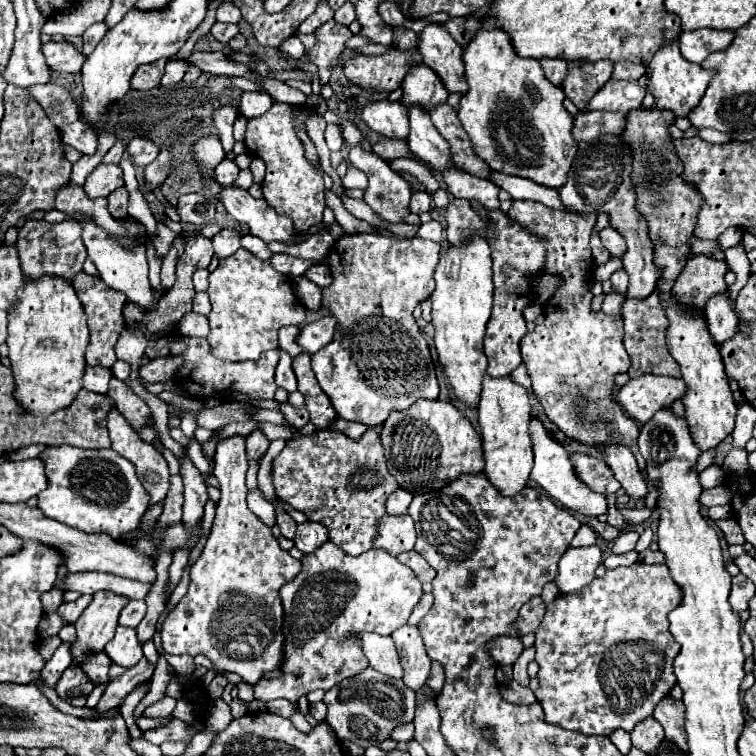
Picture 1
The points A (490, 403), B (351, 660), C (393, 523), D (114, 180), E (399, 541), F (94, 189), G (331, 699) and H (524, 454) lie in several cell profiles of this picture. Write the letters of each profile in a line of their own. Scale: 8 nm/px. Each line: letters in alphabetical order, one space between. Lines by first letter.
A H
B
C E
D F
G

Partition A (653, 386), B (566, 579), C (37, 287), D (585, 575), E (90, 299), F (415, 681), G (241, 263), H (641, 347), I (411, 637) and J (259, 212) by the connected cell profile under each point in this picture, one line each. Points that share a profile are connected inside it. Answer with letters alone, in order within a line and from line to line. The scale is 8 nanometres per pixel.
A
B D
C
E
F I
G
H
J

